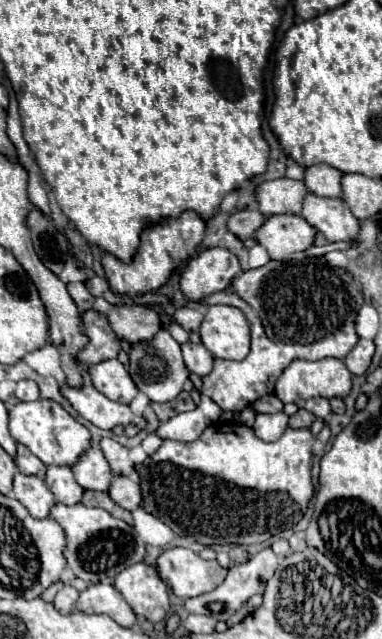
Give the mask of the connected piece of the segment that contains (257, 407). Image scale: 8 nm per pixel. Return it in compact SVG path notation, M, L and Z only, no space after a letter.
M267 394L263 398L259 398L257 402L251 404L251 408L257 412L257 414L263 414L263 412L281 412L283 410L283 402L279 402L279 398L275 398L273 394Z

